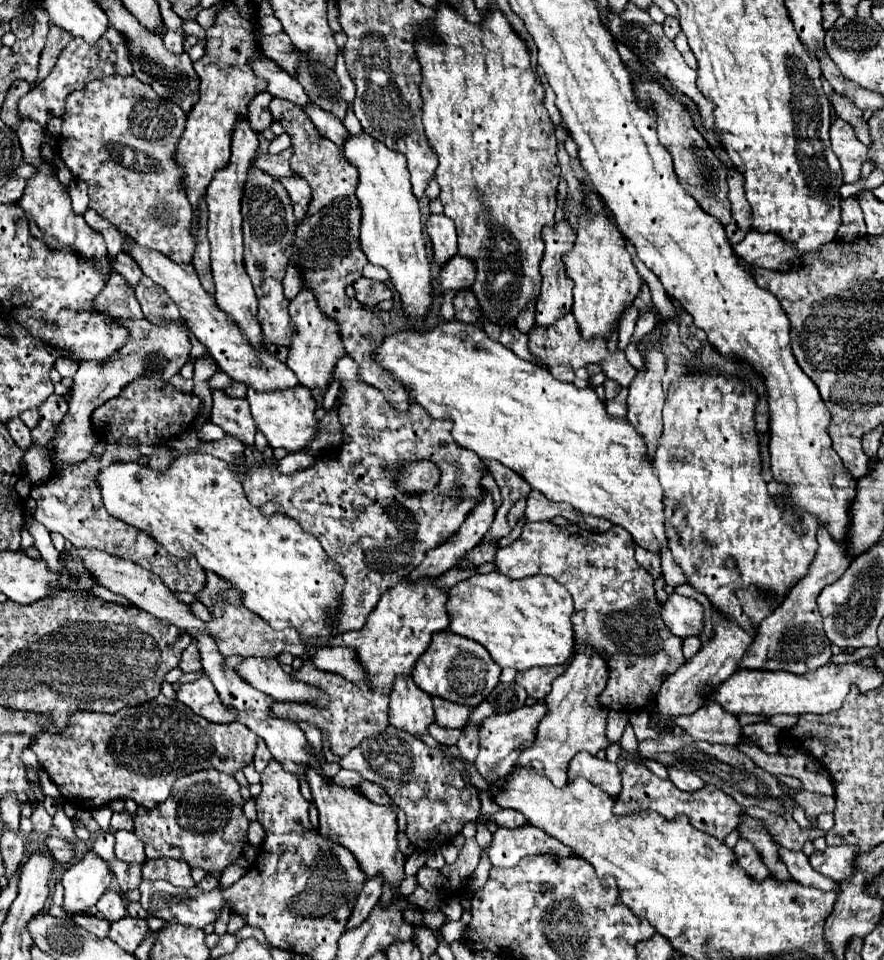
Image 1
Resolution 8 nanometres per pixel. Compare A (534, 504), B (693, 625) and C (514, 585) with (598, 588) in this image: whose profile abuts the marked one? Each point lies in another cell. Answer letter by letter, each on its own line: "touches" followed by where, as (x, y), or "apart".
A: touches (538, 521)
B: touches (667, 626)
C: touches (556, 582)

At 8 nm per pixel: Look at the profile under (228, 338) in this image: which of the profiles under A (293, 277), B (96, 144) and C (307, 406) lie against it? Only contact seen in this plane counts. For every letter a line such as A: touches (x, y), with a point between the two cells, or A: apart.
A: apart
B: touches (156, 250)
C: touches (272, 390)

